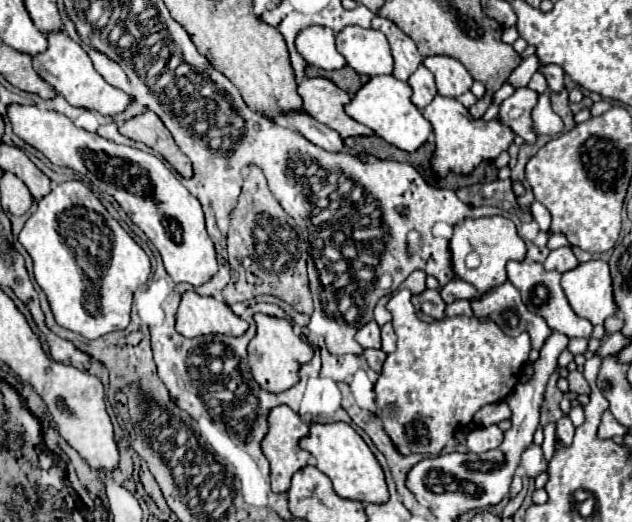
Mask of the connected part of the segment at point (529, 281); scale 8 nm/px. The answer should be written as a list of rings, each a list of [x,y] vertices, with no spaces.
[[[508,261],[506,263],[506,273],[508,273],[508,281],[520,291],[522,301],[530,309],[530,313],[544,317],[550,329],[560,331],[560,333],[564,333],[568,337],[586,337],[586,339],[590,337],[592,325],[590,325],[590,321],[578,317],[572,311],[572,307],[570,307],[566,295],[564,295],[562,287],[560,287],[560,273],[558,271],[546,271],[542,263]]]

